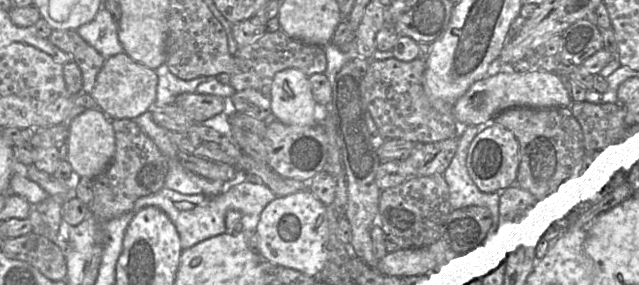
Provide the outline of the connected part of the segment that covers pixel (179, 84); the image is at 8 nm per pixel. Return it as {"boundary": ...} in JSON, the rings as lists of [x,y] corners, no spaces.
{"boundary":[[[166,63],[156,70],[158,78],[155,105],[157,107],[173,104],[176,98],[182,94],[197,93],[200,83],[207,81],[207,77],[199,77],[193,80],[182,80],[171,73]]]}

